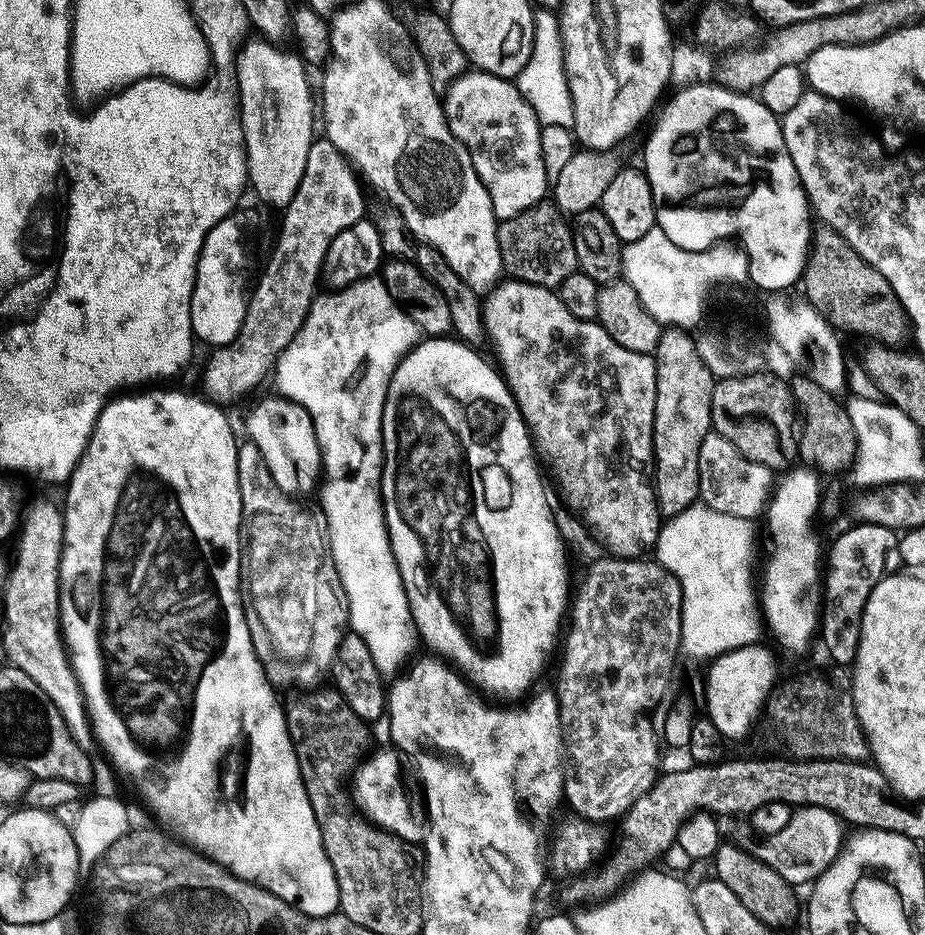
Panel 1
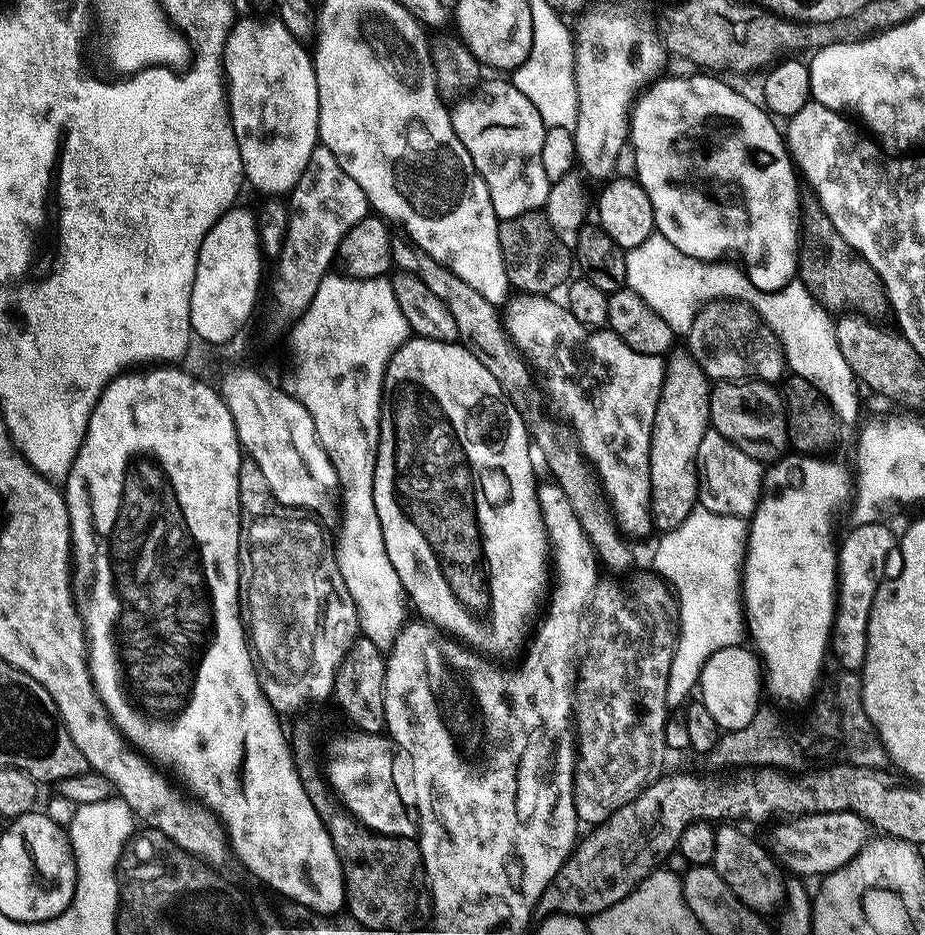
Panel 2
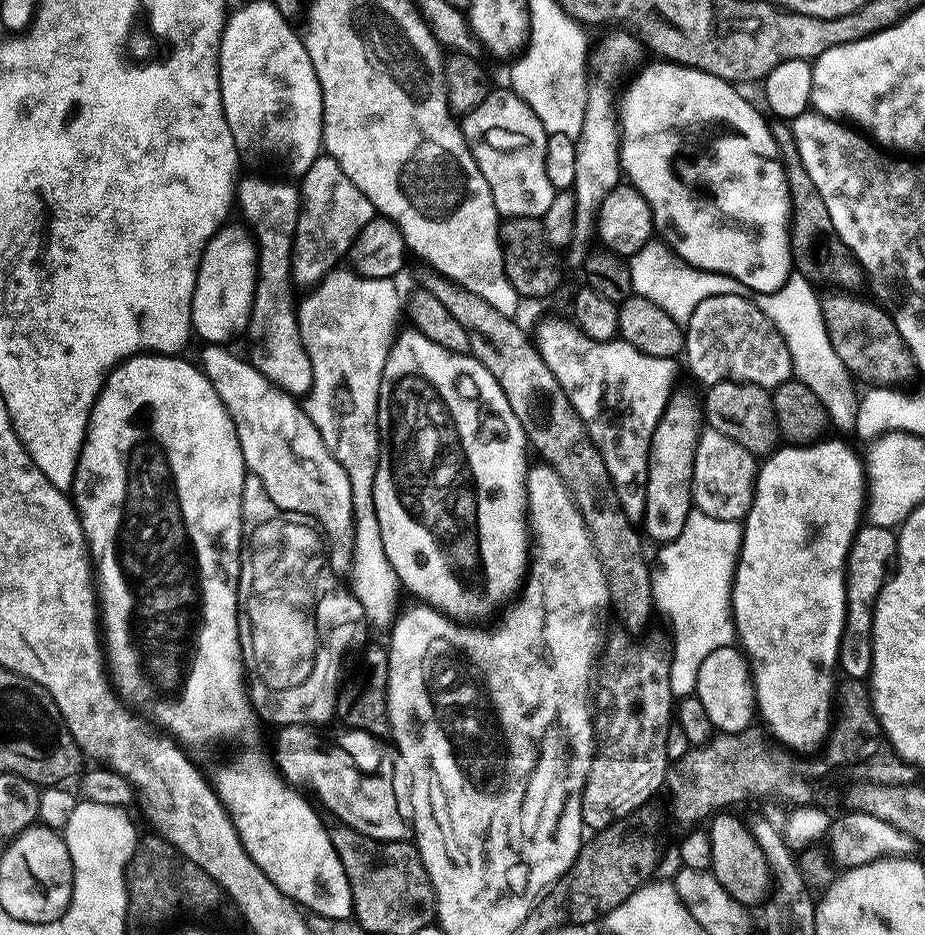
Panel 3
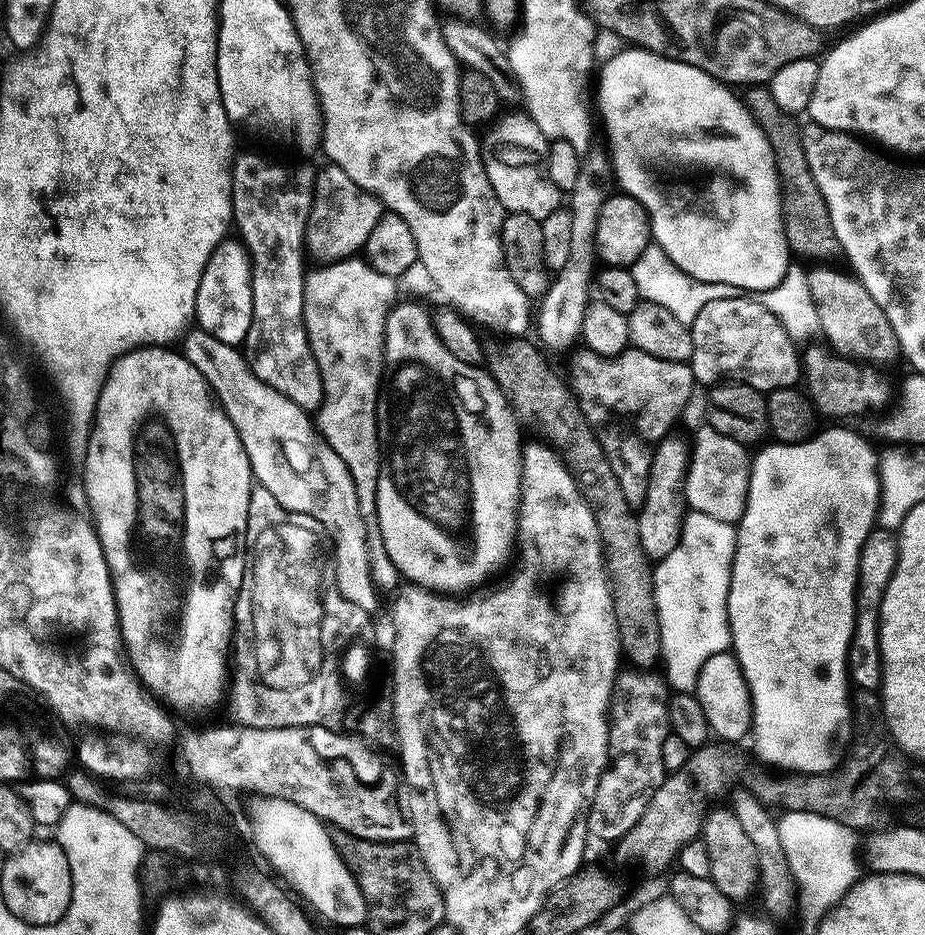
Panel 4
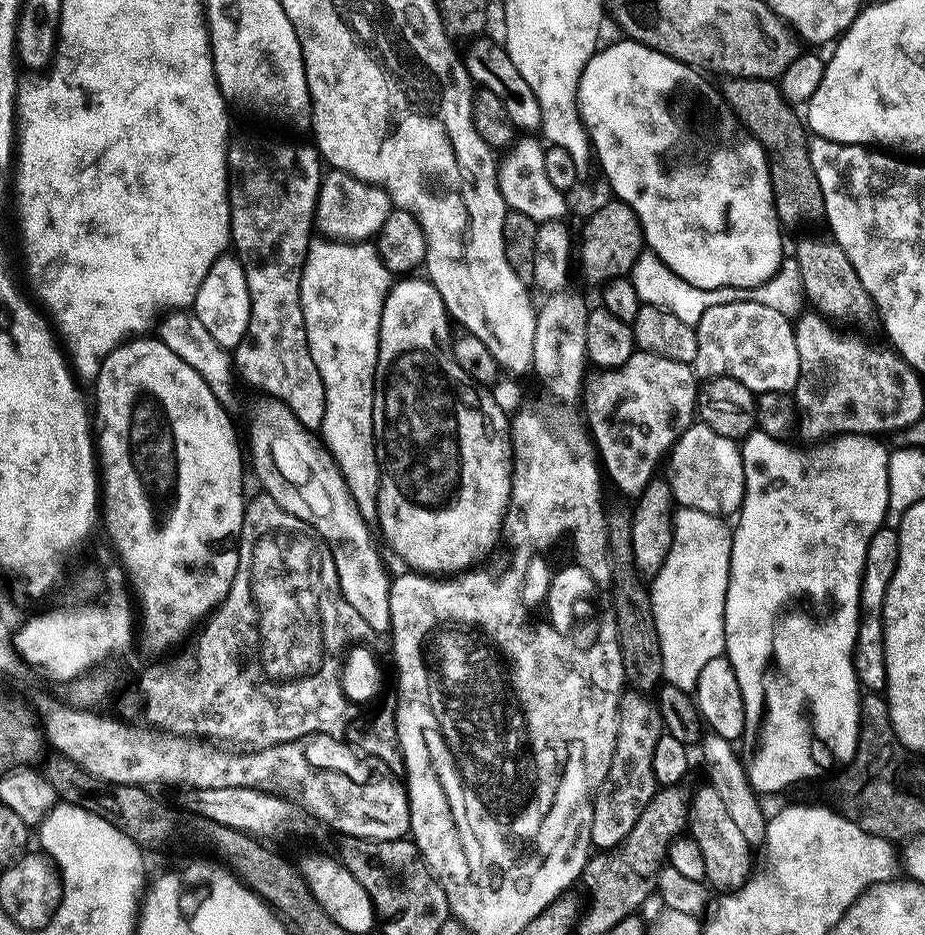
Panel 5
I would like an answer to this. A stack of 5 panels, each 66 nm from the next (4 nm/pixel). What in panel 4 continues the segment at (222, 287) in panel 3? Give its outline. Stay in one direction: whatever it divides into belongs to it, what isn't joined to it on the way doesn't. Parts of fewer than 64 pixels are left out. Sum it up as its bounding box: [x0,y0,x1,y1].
[194,238,252,346]

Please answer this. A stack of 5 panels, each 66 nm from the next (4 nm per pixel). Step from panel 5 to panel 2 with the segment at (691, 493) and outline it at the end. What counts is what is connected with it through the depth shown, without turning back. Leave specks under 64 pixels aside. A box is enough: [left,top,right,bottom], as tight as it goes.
[696,430,765,518]

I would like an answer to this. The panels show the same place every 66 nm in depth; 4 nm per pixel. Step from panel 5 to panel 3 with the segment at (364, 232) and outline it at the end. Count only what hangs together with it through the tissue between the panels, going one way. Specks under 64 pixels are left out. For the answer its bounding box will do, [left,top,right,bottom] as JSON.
[292,154,374,285]

